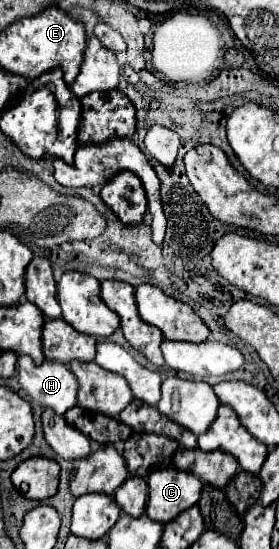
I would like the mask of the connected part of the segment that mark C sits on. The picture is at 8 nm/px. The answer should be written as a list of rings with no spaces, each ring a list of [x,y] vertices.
[[[163,469],[161,473],[153,473],[147,485],[149,499],[145,513],[149,519],[159,523],[169,523],[179,513],[193,507],[199,501],[203,489],[199,477],[177,469]]]

